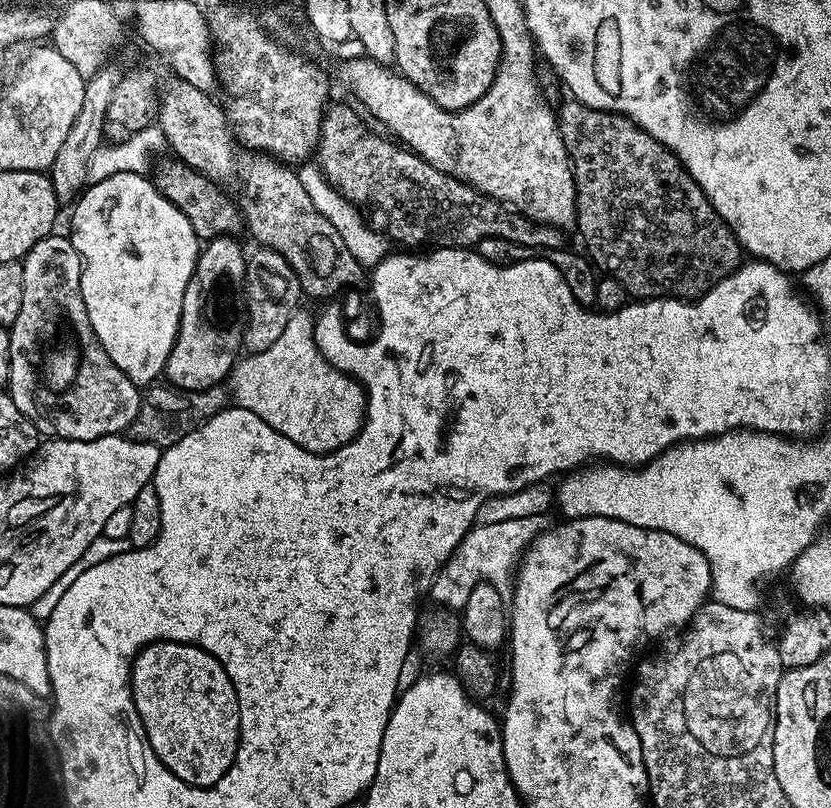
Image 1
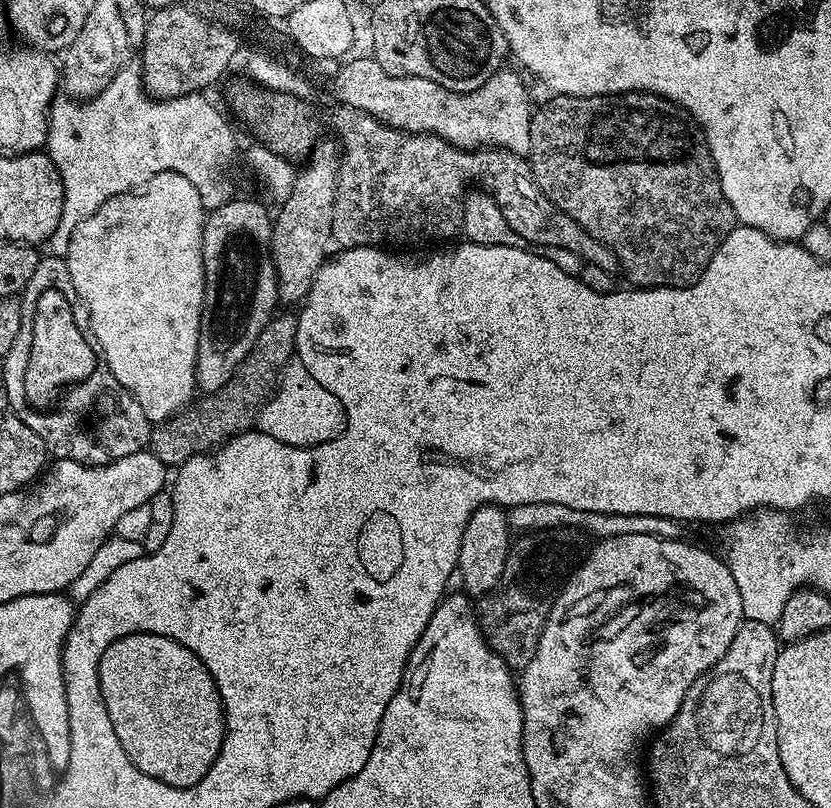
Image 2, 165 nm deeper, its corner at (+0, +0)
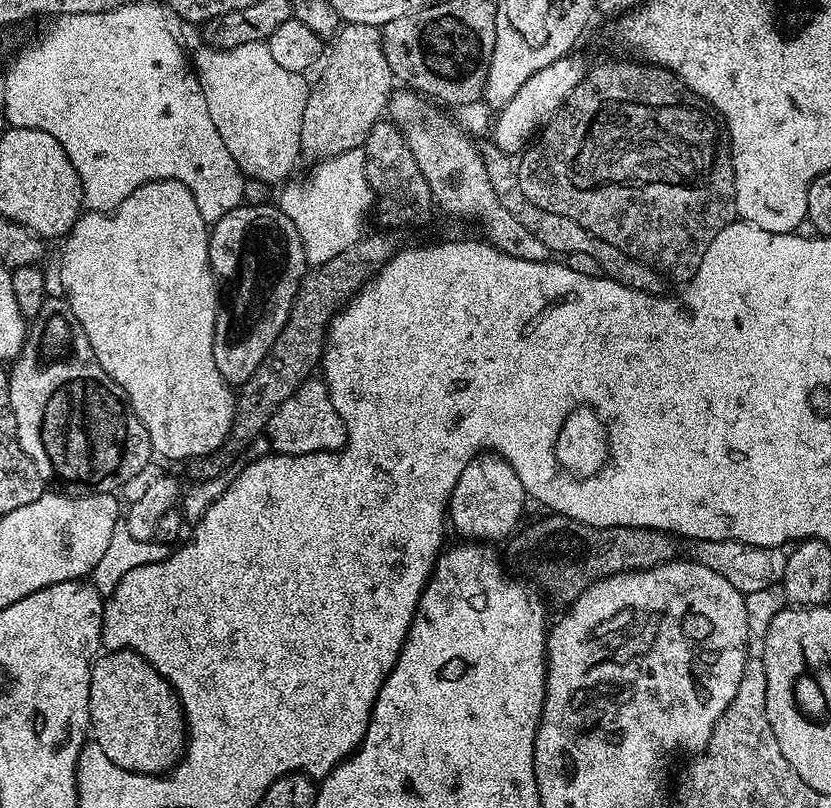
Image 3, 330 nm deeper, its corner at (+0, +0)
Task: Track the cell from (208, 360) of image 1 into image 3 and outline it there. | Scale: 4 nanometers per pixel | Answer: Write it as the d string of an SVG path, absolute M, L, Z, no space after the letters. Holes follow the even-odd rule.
M243 203L211 225L208 234L212 275L218 278L214 366L218 366L218 374L232 386L245 384L250 374L258 370L262 358L266 358L270 346L274 346L278 334L282 334L282 326L286 326L294 298L310 268L294 222L279 206L272 205L271 208L269 204Z

